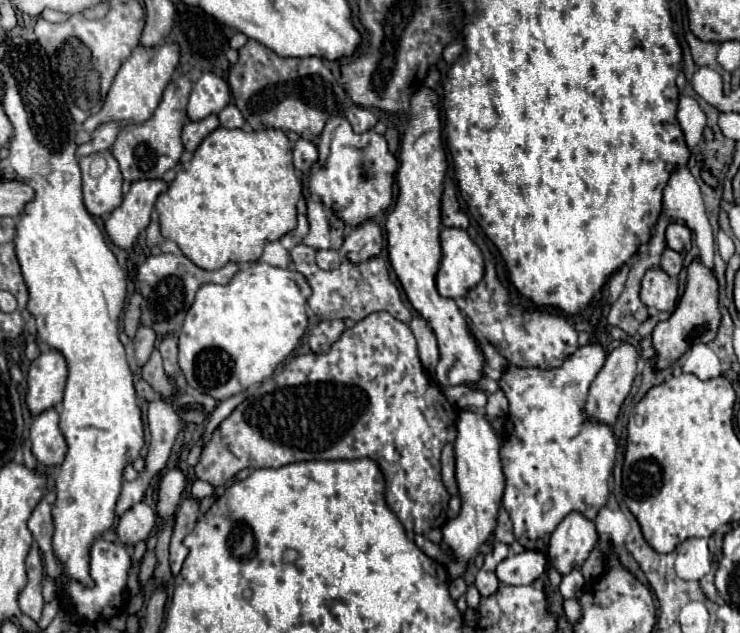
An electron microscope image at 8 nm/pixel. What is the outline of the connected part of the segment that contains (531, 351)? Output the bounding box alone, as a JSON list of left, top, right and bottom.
[465,242,577,368]

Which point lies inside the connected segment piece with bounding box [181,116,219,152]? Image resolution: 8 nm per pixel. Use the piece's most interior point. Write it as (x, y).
(194, 132)

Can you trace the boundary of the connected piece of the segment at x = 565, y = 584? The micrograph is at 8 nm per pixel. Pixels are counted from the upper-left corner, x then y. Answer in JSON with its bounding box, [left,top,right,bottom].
[559,568,585,598]

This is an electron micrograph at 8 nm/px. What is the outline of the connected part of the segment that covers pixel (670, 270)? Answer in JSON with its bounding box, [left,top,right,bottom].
[661,248,683,278]

